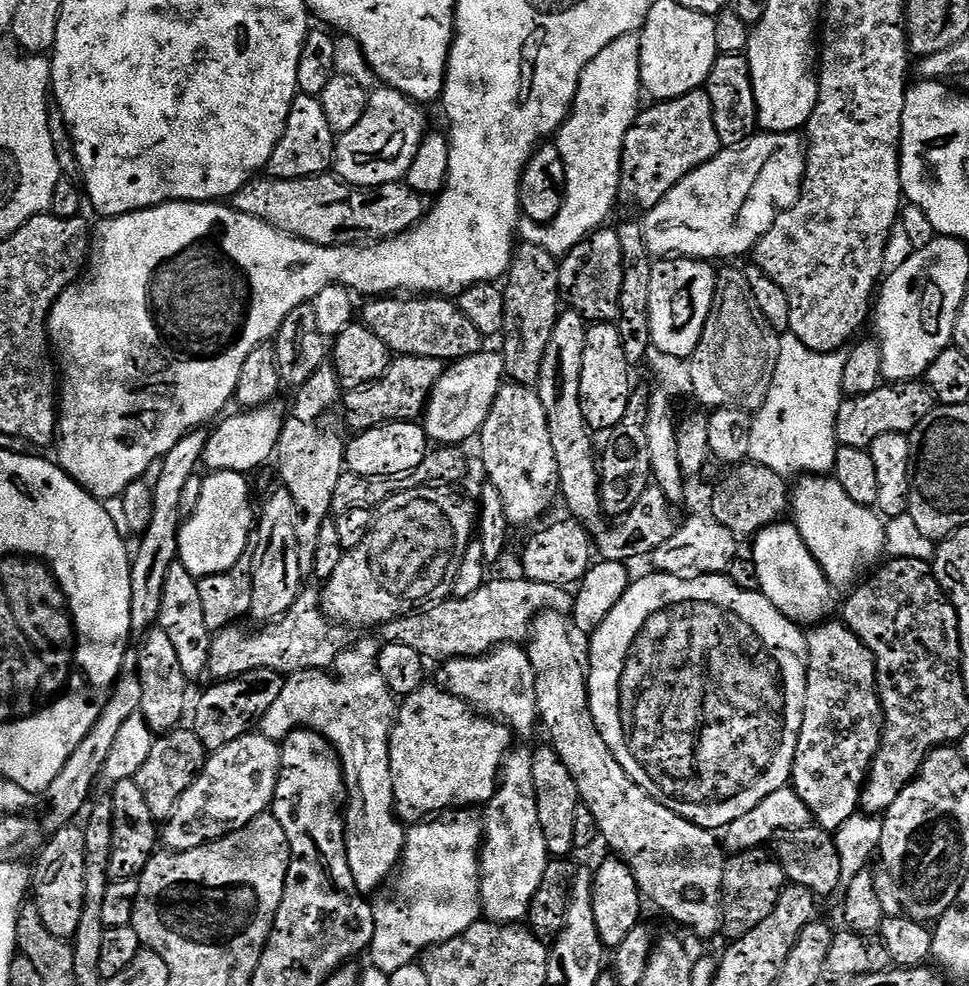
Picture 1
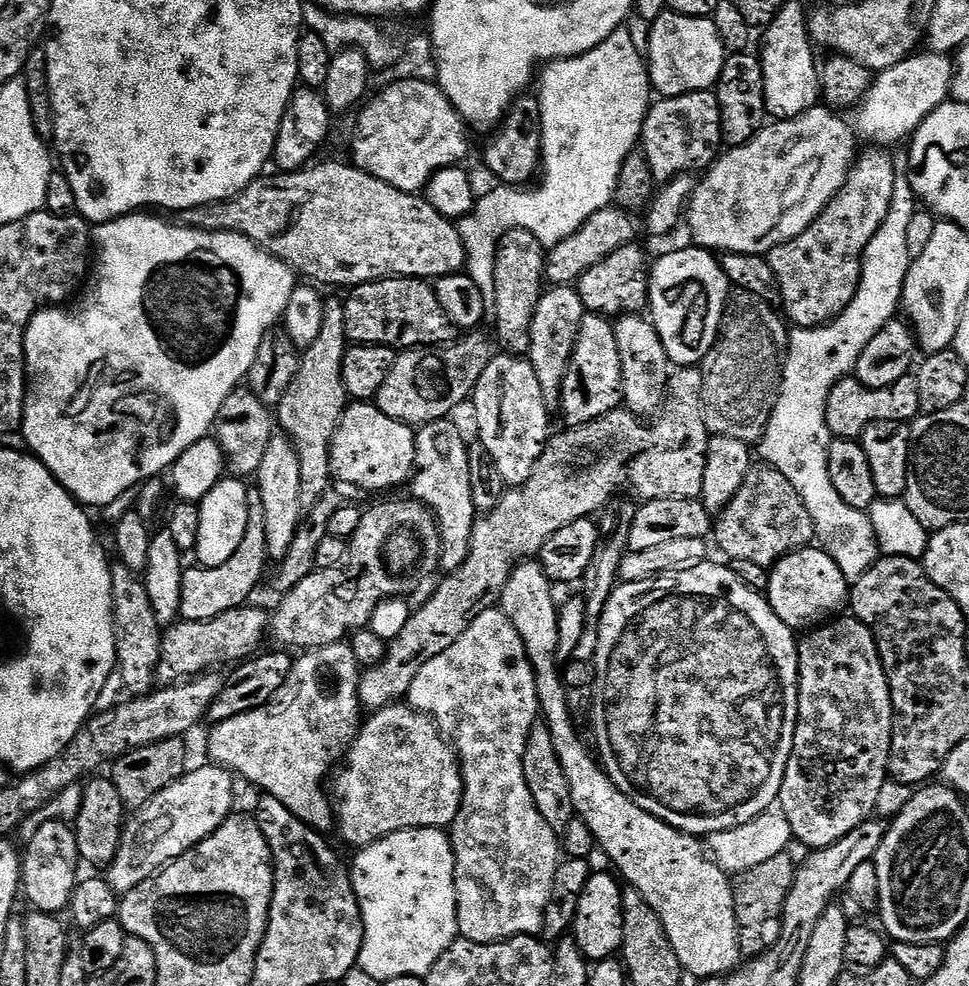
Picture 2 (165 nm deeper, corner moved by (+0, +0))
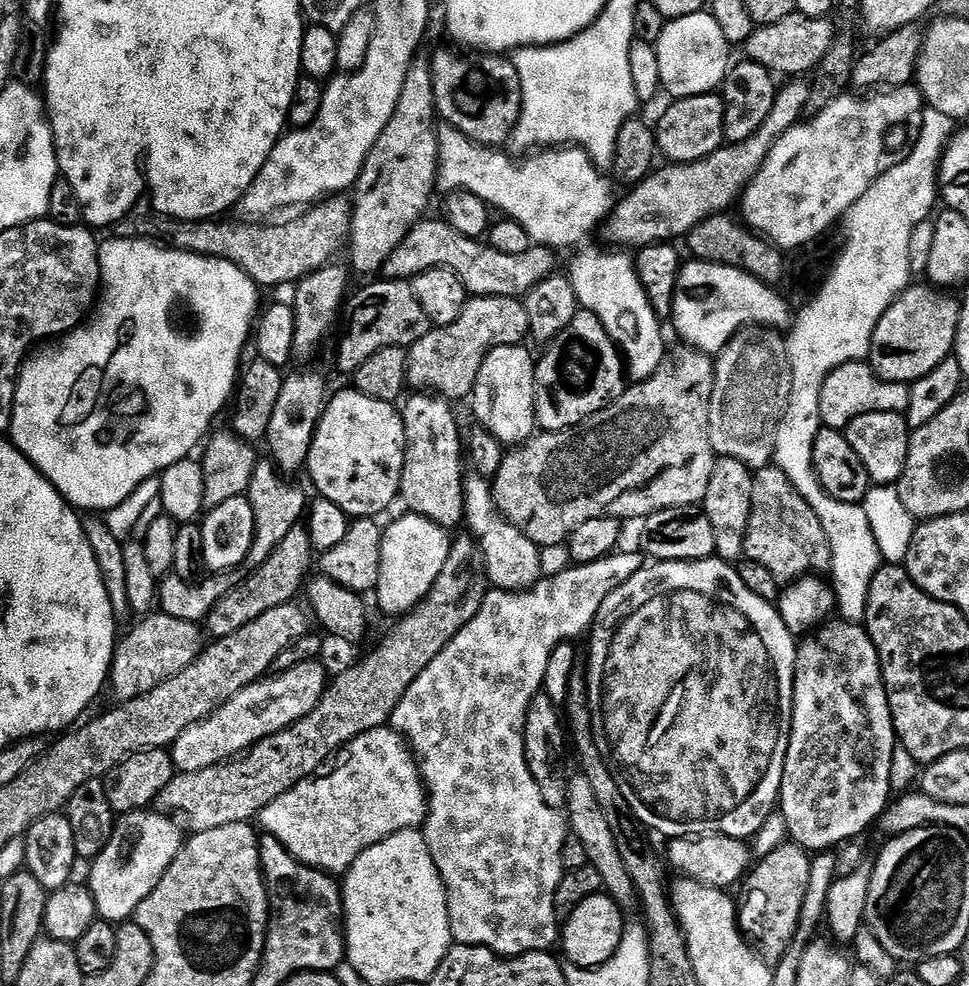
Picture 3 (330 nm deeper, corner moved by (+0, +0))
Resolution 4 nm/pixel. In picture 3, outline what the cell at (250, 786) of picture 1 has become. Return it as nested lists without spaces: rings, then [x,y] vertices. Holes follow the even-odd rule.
[[[156,810],[123,813],[112,830],[110,842],[106,842],[102,854],[91,861],[89,868],[92,869],[88,872],[86,883],[92,892],[99,919],[117,926],[131,921],[138,906],[150,898],[154,886],[158,886],[162,874],[166,874],[186,843],[185,833],[180,833],[171,815],[152,811]]]

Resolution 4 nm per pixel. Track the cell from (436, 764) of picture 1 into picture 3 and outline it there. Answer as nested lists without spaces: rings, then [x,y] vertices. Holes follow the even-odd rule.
[[[391,726],[375,728],[366,734],[354,737],[350,743],[344,745],[335,764],[336,769],[334,769],[329,776],[320,774],[317,775],[315,779],[309,778],[303,780],[295,784],[290,790],[286,790],[286,794],[274,798],[274,802],[270,802],[270,806],[266,806],[260,812],[258,824],[261,829],[264,827],[263,831],[265,833],[278,838],[278,840],[282,842],[282,846],[286,846],[286,850],[290,855],[294,858],[298,858],[304,864],[309,864],[311,868],[320,868],[329,874],[344,874],[347,873],[348,869],[352,867],[353,862],[355,862],[362,853],[366,850],[370,850],[370,846],[381,844],[386,838],[390,838],[394,834],[398,834],[407,828],[419,829],[428,816],[428,793],[424,787],[424,780],[420,776],[420,765],[412,749],[408,747],[408,742],[404,739],[403,735]]]

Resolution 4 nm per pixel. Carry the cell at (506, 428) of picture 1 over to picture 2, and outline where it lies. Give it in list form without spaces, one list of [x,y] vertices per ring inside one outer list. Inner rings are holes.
[[[493,355],[486,370],[482,370],[482,378],[478,378],[470,404],[476,407],[476,424],[480,427],[483,451],[496,463],[505,485],[519,486],[528,483],[548,445],[550,404],[538,382],[532,361],[519,355],[501,355]]]

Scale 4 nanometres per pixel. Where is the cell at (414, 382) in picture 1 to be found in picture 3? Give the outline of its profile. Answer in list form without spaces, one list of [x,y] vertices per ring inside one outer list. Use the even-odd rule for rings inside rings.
[[[481,296],[469,299],[450,326],[433,327],[407,349],[407,383],[413,389],[439,394],[449,402],[471,397],[482,362],[498,346],[524,344],[529,339],[528,315],[523,299],[515,296]]]

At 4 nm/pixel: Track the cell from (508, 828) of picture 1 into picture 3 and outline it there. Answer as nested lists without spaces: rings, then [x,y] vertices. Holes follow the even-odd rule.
[[[617,550],[612,553],[611,556],[604,556],[598,562],[590,562],[589,564],[577,564],[575,566],[568,566],[565,572],[560,572],[557,576],[549,578],[541,578],[533,588],[529,588],[523,592],[502,592],[499,590],[488,590],[483,593],[480,601],[480,609],[478,614],[474,618],[470,618],[470,622],[466,626],[462,626],[458,630],[458,634],[450,641],[450,643],[444,647],[442,654],[438,654],[438,658],[434,658],[434,662],[430,662],[430,666],[426,666],[426,670],[422,670],[422,674],[418,674],[418,678],[414,678],[414,682],[410,686],[410,690],[406,690],[406,694],[402,694],[402,698],[398,702],[398,706],[394,710],[390,724],[395,728],[397,732],[401,733],[405,740],[408,742],[408,747],[412,749],[419,765],[420,776],[424,780],[424,787],[428,793],[428,816],[424,820],[422,825],[422,831],[424,834],[424,841],[426,846],[430,850],[430,858],[434,858],[434,866],[438,866],[438,874],[442,878],[442,882],[446,886],[448,891],[448,913],[450,914],[450,930],[452,931],[452,938],[456,944],[472,944],[475,948],[488,948],[497,956],[509,957],[509,956],[521,956],[527,952],[547,952],[553,946],[552,943],[557,943],[558,940],[558,917],[556,914],[556,907],[554,906],[554,898],[556,897],[556,891],[558,886],[562,882],[564,873],[566,871],[566,865],[564,865],[564,832],[566,836],[566,820],[563,815],[557,809],[551,808],[544,804],[542,794],[538,790],[538,786],[534,782],[534,778],[530,774],[528,769],[528,759],[524,753],[524,719],[528,713],[528,707],[530,702],[536,695],[543,689],[544,679],[546,678],[546,666],[550,662],[551,652],[555,650],[558,645],[572,636],[580,636],[589,631],[592,625],[596,622],[596,612],[602,606],[602,602],[606,602],[606,598],[610,594],[614,594],[614,590],[618,590],[618,586],[622,586],[626,582],[630,582],[630,578],[634,578],[634,574],[638,574],[641,568],[645,567],[646,560],[639,551],[633,550],[633,552],[623,552],[623,550]]]

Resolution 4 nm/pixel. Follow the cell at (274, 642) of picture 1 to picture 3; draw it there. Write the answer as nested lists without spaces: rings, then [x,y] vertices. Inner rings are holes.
[[[161,612],[145,615],[140,624],[136,625],[117,643],[116,653],[109,672],[110,688],[116,694],[116,700],[123,702],[150,693],[162,682],[168,681],[175,674],[197,659],[206,647],[206,639],[197,623],[186,622],[185,619],[173,618]]]

